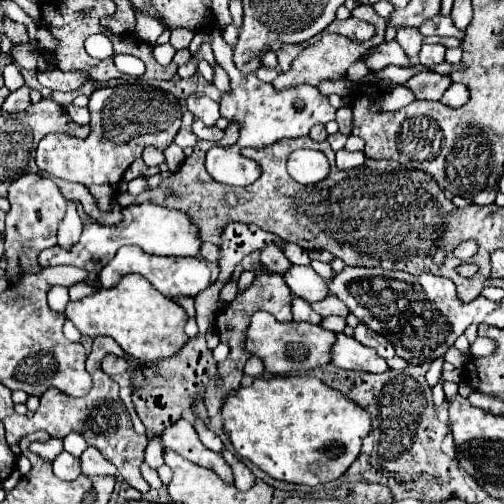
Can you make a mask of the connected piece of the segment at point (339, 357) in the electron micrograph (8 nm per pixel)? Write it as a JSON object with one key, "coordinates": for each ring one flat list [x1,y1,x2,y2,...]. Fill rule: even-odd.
{"coordinates":[[337,334,335,344,331,346,331,364,345,370,361,370,361,372,385,372,387,362,377,356,373,348,363,346,351,336]]}

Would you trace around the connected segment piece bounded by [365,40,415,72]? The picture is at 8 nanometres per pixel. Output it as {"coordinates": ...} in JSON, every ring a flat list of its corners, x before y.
{"coordinates":[[397,40,383,42,381,46,373,48,373,52,365,58,365,62,367,62,369,70,373,70,373,72,377,72,377,70,381,70,381,68,385,68,389,64,401,66,401,68,415,66,413,60,403,52,403,48,401,48,401,44]]}

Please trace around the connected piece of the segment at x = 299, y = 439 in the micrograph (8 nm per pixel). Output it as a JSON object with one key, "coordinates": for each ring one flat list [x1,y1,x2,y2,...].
{"coordinates":[[285,376,285,378,255,378,253,384,241,386,225,398,223,428,229,434,239,456,249,458,271,478,315,486,345,474,351,462,361,452,361,440,371,430,371,418,363,406,351,402,343,392,329,388,317,378]]}

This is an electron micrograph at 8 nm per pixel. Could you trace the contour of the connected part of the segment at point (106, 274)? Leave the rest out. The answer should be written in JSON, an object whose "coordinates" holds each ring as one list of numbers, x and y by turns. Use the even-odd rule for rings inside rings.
{"coordinates":[[123,246,113,262,109,262,109,266,103,268,103,272,99,274,99,282,101,282,101,288,113,288,119,284,119,280,127,274,141,274,145,276,161,294,169,296,169,298,175,298,175,296,189,296,189,298,195,298,199,292,203,292,205,288,209,288,211,284,211,272,209,272,209,266,205,260,197,258,197,256,187,256,187,258,173,258,173,256,151,256,151,254,145,254,143,250,139,250,137,246]]}

